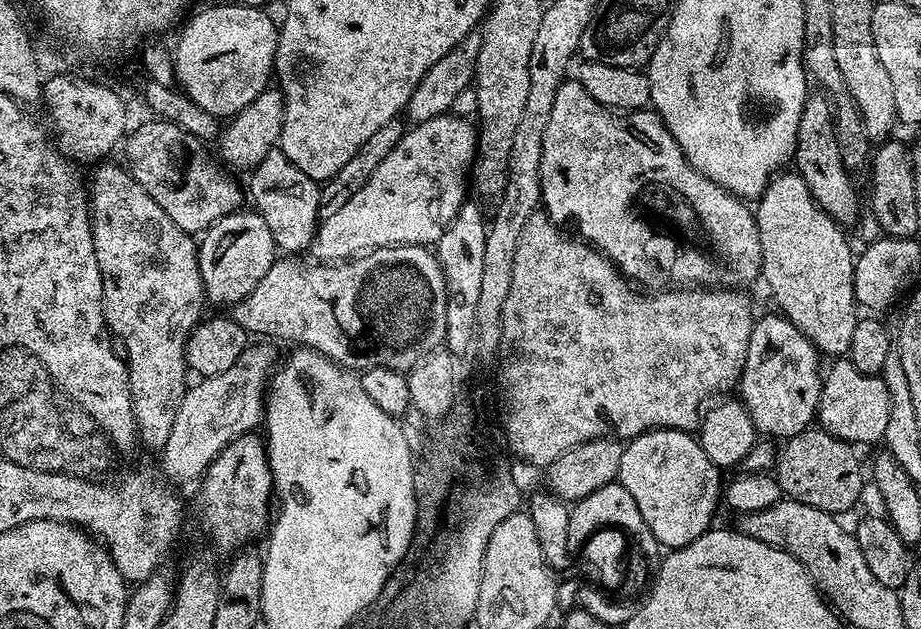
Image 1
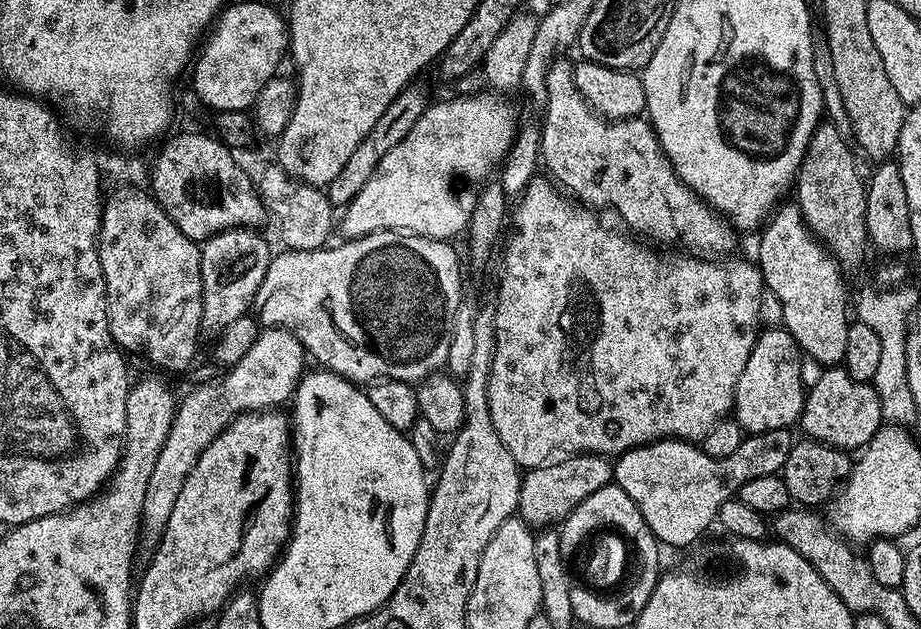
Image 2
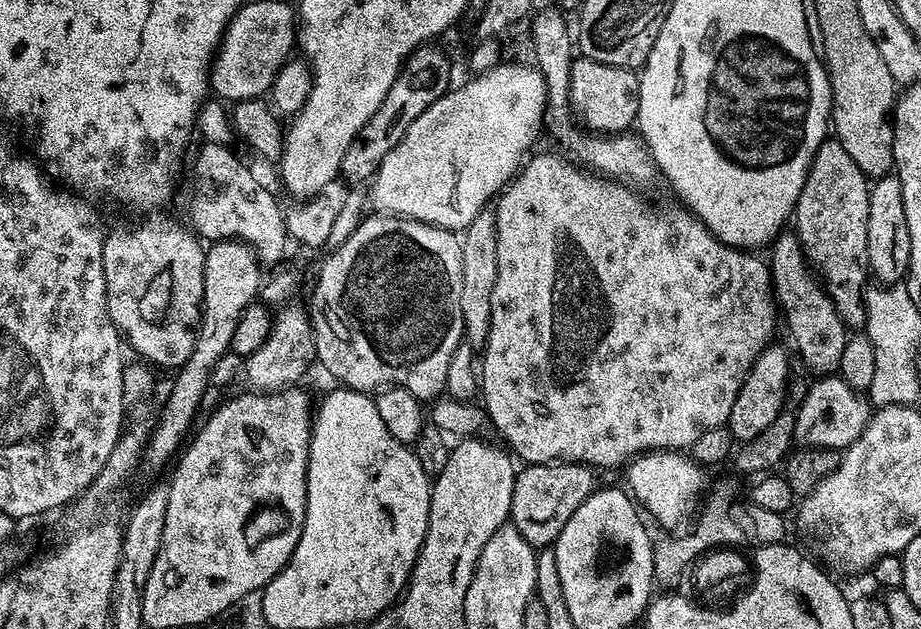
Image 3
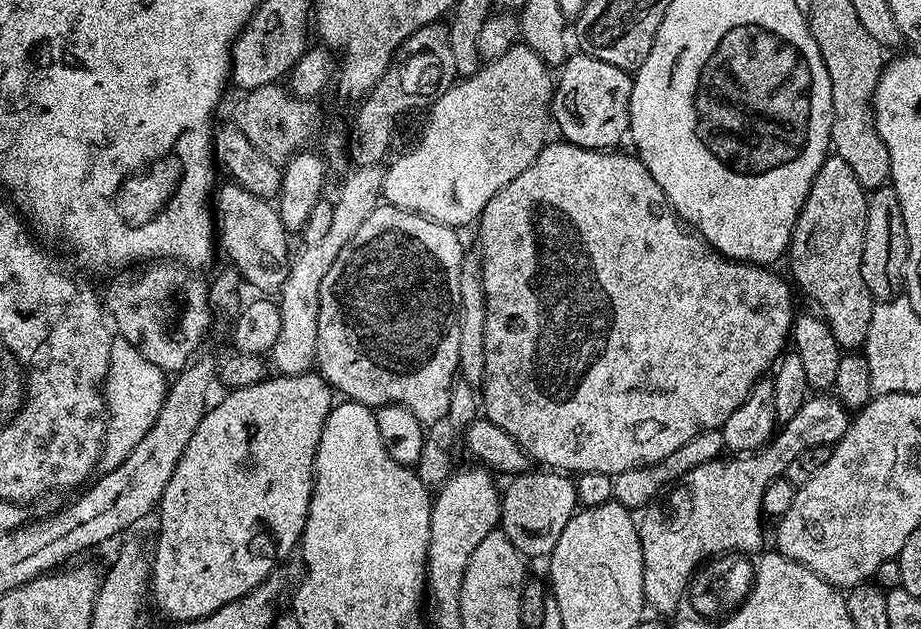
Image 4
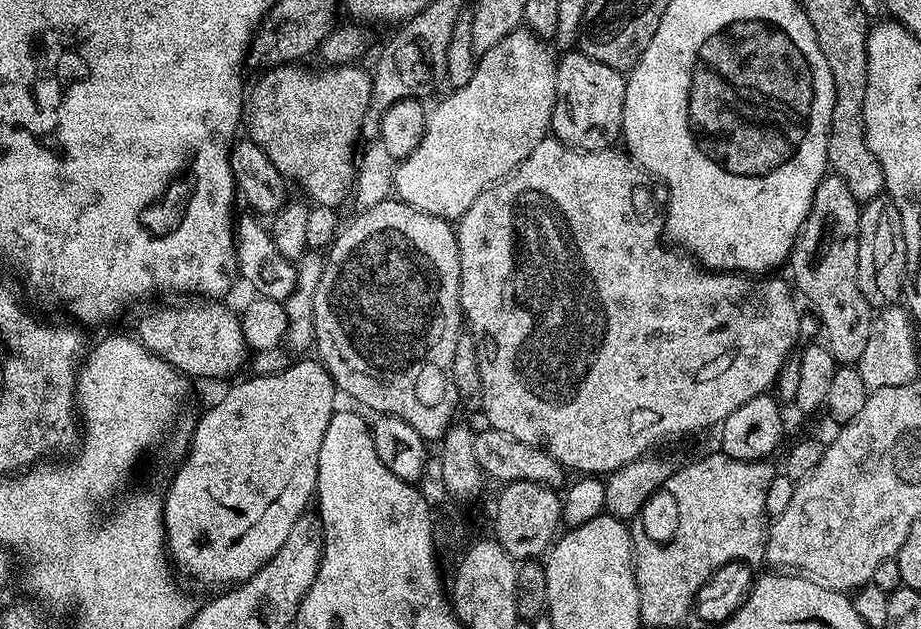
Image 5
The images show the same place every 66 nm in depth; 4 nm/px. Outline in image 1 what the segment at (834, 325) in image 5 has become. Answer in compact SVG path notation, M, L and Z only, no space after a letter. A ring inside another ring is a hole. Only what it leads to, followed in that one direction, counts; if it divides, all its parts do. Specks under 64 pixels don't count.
M813 91L804 103L796 135L794 168L806 182L820 209L830 219L841 226L855 222L860 212L860 196L852 185L853 173L844 164L844 151L840 148L836 137L836 122L832 119L832 105L823 91Z

